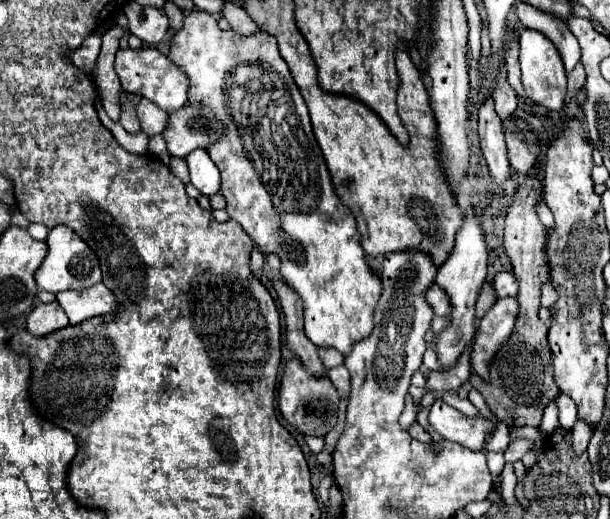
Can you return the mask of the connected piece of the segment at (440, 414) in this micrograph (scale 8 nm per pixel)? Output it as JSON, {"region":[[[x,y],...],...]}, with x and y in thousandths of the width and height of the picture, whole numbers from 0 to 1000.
{"region":[[[713,771],[713,778],[703,786],[700,809],[707,825],[716,836],[723,836],[730,848],[749,852],[772,867],[789,867],[795,836],[811,829],[811,821],[792,802],[769,805],[752,790],[746,790],[743,782],[730,778],[726,771]]]}

